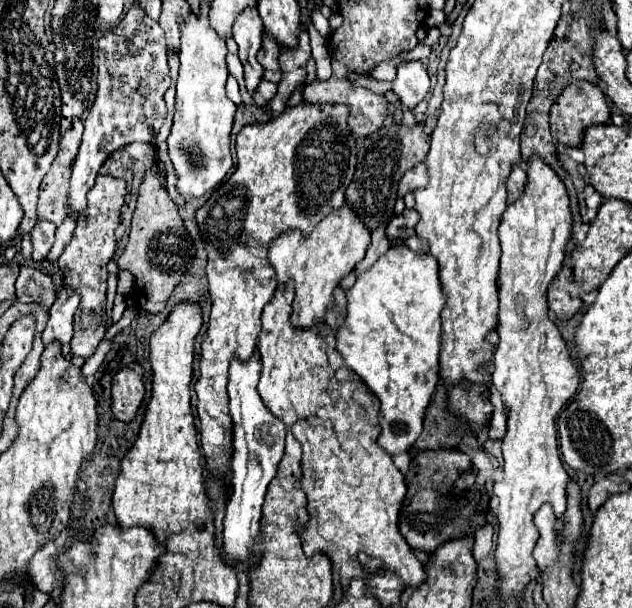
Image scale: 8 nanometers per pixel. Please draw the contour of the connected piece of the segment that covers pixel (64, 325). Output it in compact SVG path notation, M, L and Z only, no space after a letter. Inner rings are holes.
M61 286L57 290L57 298L49 308L47 328L43 330L43 344L51 344L59 340L61 344L69 344L73 336L73 316L79 306L79 296L69 286Z

